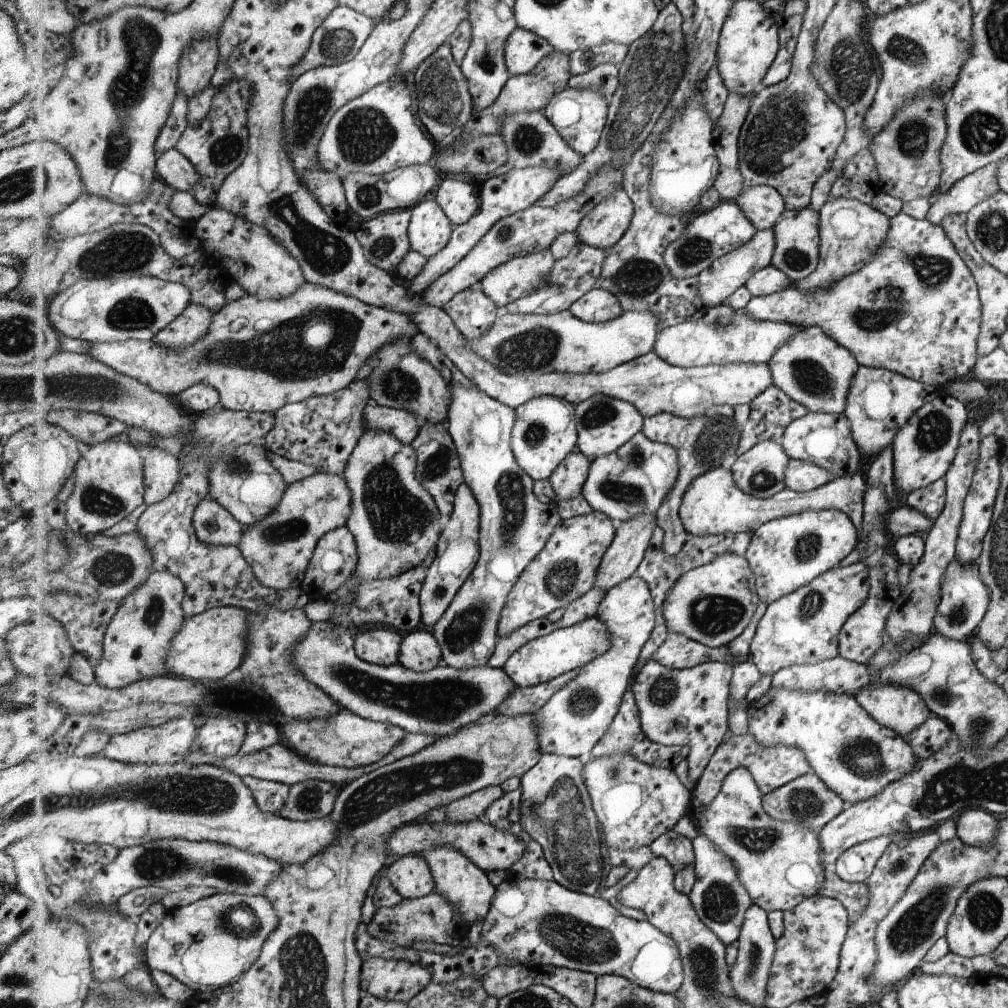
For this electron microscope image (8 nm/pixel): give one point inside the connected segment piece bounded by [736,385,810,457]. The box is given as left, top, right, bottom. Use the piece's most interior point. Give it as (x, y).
(772, 412)

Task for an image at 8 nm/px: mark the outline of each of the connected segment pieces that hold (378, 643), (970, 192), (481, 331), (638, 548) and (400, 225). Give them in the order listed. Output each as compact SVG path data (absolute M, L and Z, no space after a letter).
M370 626L355 630L356 651L363 661L375 665L400 663L404 634L388 626Z
M991 163L983 166L982 169L975 170L974 173L967 174L950 189L943 192L937 192L932 198L929 209L926 211L924 219L934 226L940 225L941 218L951 215L953 213L967 213L975 204L982 202L985 198L992 196L995 192L999 191L995 179L996 164Z
M480 285L458 293L443 309L469 341L478 340L492 330L503 312L483 293Z
M646 513L633 518L631 521L618 523L617 526L618 534L611 547L607 550L606 557L602 560L594 585L594 588L601 590L605 594L615 589L615 586L621 585L624 581L633 577L637 573L639 566L642 566L647 550L650 549L651 540L654 538L654 531L658 527L658 518L653 514Z
M411 209L382 213L373 219L362 220L355 235L366 250L367 259L385 271L397 271L410 253Z

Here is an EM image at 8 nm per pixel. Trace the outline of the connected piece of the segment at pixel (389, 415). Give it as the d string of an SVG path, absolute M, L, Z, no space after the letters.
M373 400L368 404L364 415L367 430L378 429L390 431L403 443L414 443L424 424L423 420L404 409L383 407Z

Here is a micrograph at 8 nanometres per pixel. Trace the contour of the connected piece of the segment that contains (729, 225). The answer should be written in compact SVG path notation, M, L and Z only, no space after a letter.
M726 201L711 210L703 210L693 222L688 221L686 234L668 244L664 260L674 278L687 279L699 276L711 267L714 261L728 253L736 252L739 246L749 243L757 232L759 231L742 207L735 201Z

